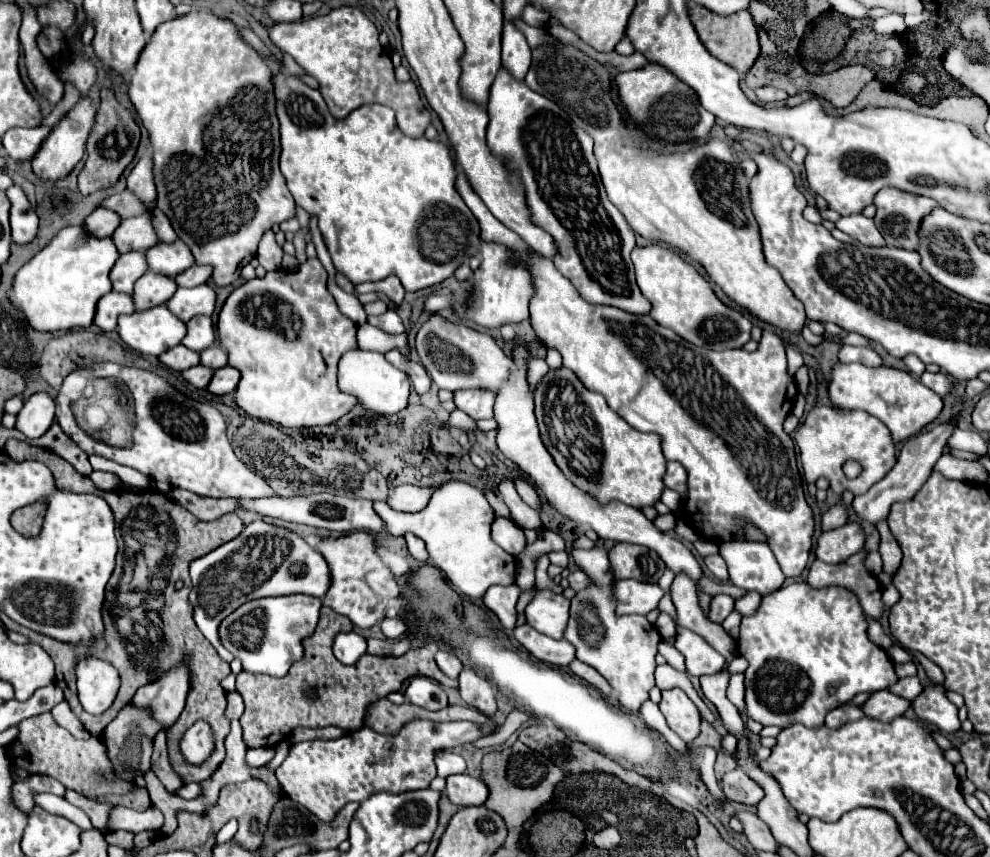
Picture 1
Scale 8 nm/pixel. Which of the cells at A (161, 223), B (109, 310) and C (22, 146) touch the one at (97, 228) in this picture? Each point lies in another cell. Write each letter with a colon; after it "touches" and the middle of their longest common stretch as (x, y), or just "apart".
A: apart
B: apart
C: apart

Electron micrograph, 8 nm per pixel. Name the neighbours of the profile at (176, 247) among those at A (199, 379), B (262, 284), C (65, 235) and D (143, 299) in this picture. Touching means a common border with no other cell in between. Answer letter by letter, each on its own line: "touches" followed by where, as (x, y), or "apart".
A: apart
B: apart
C: apart
D: touches (162, 273)

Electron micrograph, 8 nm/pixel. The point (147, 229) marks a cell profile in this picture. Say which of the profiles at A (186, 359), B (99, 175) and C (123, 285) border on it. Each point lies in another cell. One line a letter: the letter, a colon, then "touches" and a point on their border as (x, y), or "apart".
A: apart
B: apart
C: touches (133, 249)

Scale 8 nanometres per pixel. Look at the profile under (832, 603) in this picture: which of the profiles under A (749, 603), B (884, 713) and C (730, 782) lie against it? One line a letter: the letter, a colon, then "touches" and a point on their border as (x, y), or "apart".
A: touches (757, 609)
B: touches (879, 690)
C: apart

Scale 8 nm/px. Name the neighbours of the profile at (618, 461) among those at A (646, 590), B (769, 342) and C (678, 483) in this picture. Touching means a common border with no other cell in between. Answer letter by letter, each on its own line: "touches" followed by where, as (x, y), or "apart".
A: apart
B: touches (615, 412)
C: touches (663, 474)

